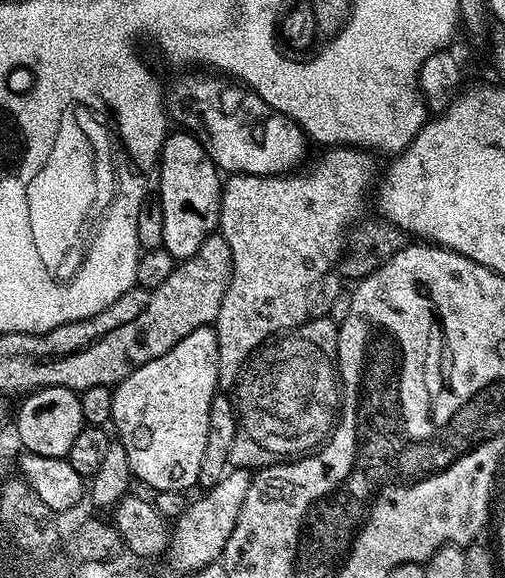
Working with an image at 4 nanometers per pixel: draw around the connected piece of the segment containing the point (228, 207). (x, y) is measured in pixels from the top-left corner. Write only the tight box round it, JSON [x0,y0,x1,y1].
[215,146,379,392]

